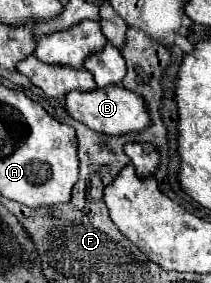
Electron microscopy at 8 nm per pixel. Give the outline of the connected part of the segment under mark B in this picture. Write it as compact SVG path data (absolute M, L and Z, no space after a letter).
M114 84L114 88L96 88L94 92L68 92L64 96L66 112L102 134L126 134L126 132L142 132L150 126L150 116L142 96Z

